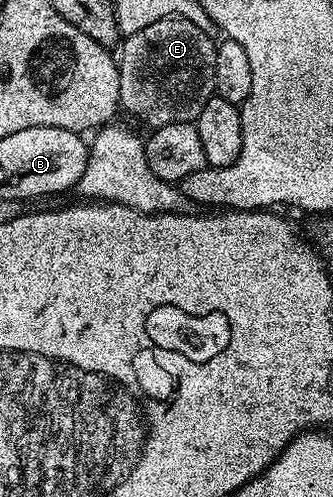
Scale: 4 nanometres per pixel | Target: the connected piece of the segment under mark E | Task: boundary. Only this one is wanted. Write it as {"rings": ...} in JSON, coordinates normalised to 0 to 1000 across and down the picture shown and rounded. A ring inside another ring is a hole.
{"rings":[[[541,32],[498,34],[429,54],[408,68],[369,74],[357,91],[354,127],[360,131],[360,217],[390,231],[411,233],[447,260],[511,254],[523,245],[586,245],[607,229],[607,213],[634,193],[649,191],[643,165],[643,125],[649,123],[652,82],[634,80],[628,66],[598,58]]]}

